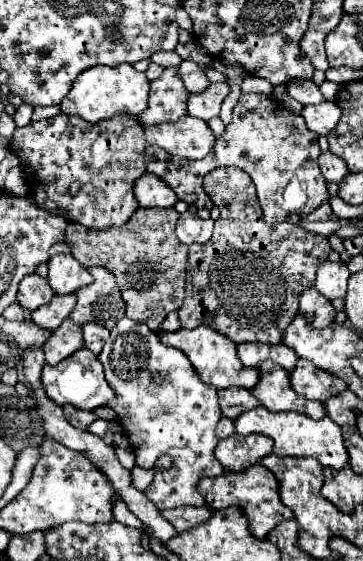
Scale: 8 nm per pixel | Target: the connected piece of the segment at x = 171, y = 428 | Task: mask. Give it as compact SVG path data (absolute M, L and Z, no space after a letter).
M128 317L120 319L116 327L110 331L110 339L106 341L102 353L98 355L98 361L104 367L108 385L116 391L116 397L108 403L108 407L118 415L122 431L134 449L136 465L150 469L158 455L170 455L174 461L174 465L168 471L156 471L154 481L148 485L144 495L158 509L172 509L182 505L196 505L196 507L204 505L204 497L196 489L198 481L202 477L218 477L224 473L224 467L214 457L214 447L218 443L214 429L218 425L218 419L222 417L216 389L200 381L198 373L192 369L192 363L182 351L162 345L154 331Z

